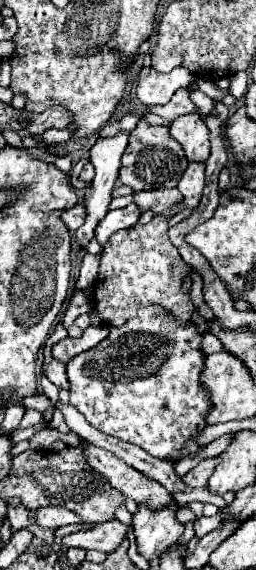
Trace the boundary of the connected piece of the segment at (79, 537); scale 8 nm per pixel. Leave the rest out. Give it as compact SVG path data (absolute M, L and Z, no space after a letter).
M110 520L110 522L94 526L92 530L80 530L76 534L64 536L62 546L64 548L74 546L74 548L86 548L86 550L94 548L94 550L110 554L128 538L128 532L130 532L128 524L118 522L118 520Z

